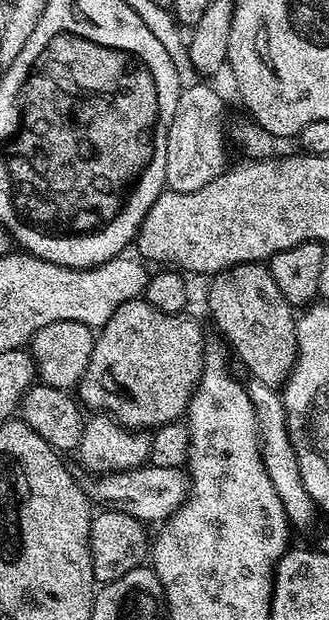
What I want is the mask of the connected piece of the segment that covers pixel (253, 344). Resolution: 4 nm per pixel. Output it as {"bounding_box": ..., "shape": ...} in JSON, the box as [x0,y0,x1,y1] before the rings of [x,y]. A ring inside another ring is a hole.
{"bounding_box":[207,263,297,390],"shape":[[[266,263],[238,264],[224,272],[214,273],[207,288],[207,308],[211,311],[211,320],[219,327],[219,332],[231,343],[233,351],[239,355],[241,363],[247,367],[248,377],[265,386],[279,390],[287,383],[289,374],[295,365],[297,350],[296,309],[285,302],[285,294],[273,282],[273,274]]]}

